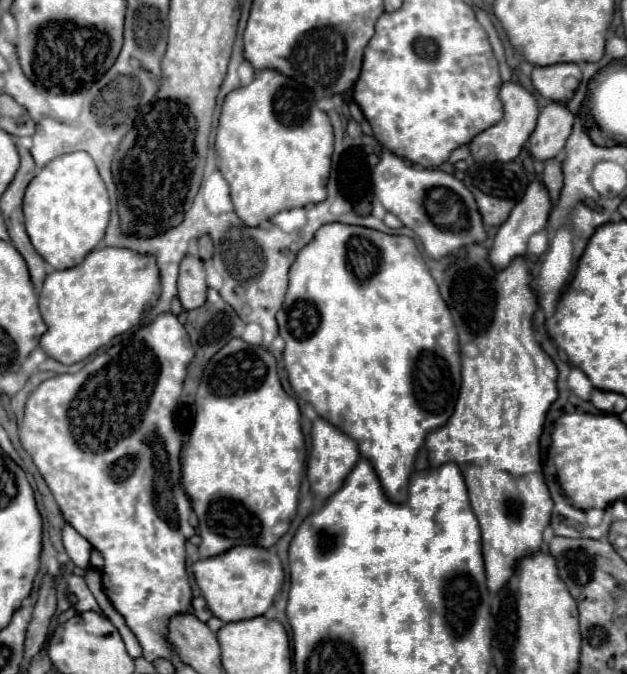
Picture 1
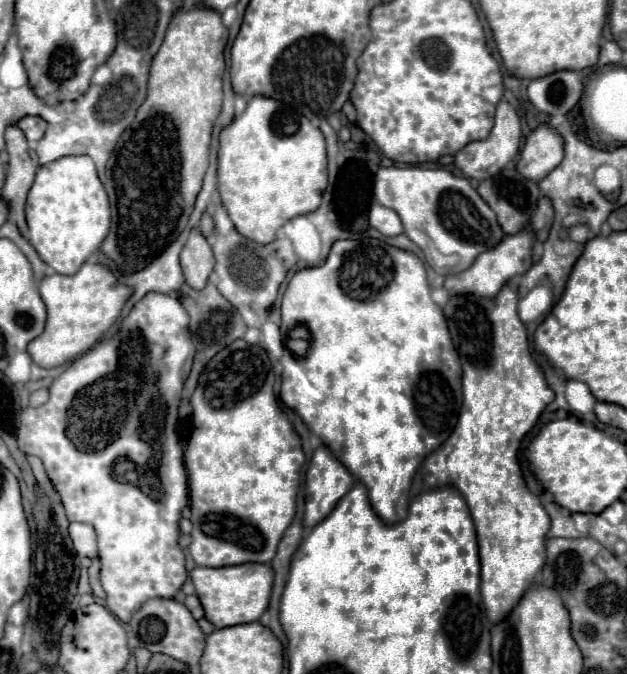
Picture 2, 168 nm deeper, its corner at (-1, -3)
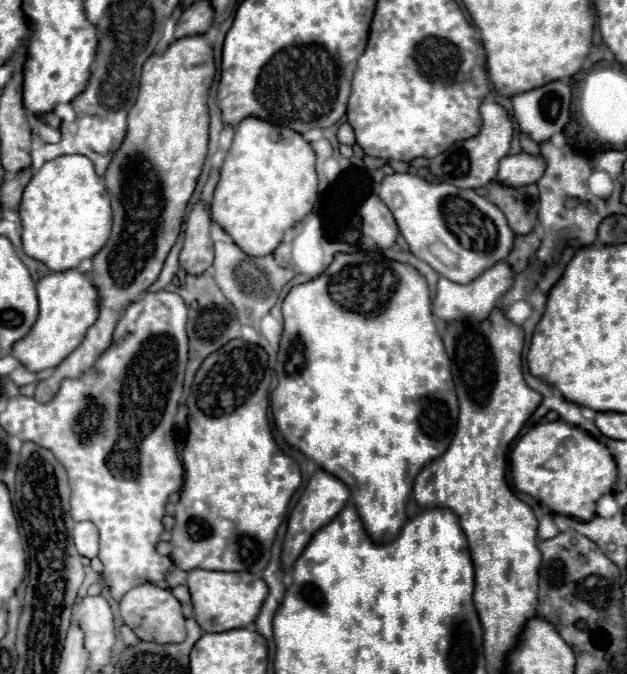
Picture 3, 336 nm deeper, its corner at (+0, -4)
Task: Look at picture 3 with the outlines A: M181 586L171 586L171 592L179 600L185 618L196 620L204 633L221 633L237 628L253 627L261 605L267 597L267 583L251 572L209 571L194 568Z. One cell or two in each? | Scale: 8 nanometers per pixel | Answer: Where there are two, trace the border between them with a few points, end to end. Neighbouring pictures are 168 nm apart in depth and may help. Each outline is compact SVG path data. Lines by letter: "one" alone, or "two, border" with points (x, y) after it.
A: two, border (184, 582), (190, 596), (192, 616)

